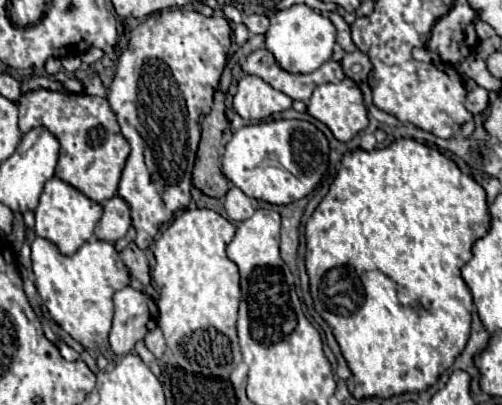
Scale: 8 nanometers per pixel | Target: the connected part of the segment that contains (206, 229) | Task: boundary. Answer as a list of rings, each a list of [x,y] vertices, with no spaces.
[[[207,208],[185,210],[179,218],[171,222],[171,226],[161,234],[153,245],[156,265],[152,270],[152,280],[159,287],[161,298],[157,300],[159,308],[159,328],[167,340],[169,350],[173,352],[177,364],[193,374],[229,378],[233,368],[241,362],[241,352],[237,344],[237,306],[241,298],[239,290],[239,272],[237,266],[225,256],[227,244],[235,236],[235,226]]]

